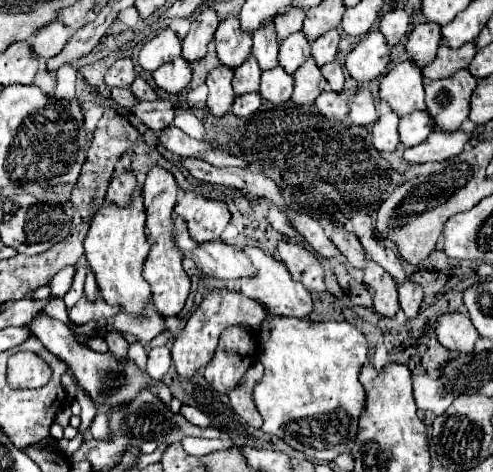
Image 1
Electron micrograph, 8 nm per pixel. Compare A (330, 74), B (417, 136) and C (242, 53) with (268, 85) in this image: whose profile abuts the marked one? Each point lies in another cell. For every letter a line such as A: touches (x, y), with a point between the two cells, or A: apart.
A: apart
B: apart
C: apart

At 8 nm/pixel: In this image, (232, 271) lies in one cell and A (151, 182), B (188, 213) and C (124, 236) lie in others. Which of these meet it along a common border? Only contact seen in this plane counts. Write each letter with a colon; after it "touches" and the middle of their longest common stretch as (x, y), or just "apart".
A: touches (174, 238)
B: touches (188, 232)
C: apart

